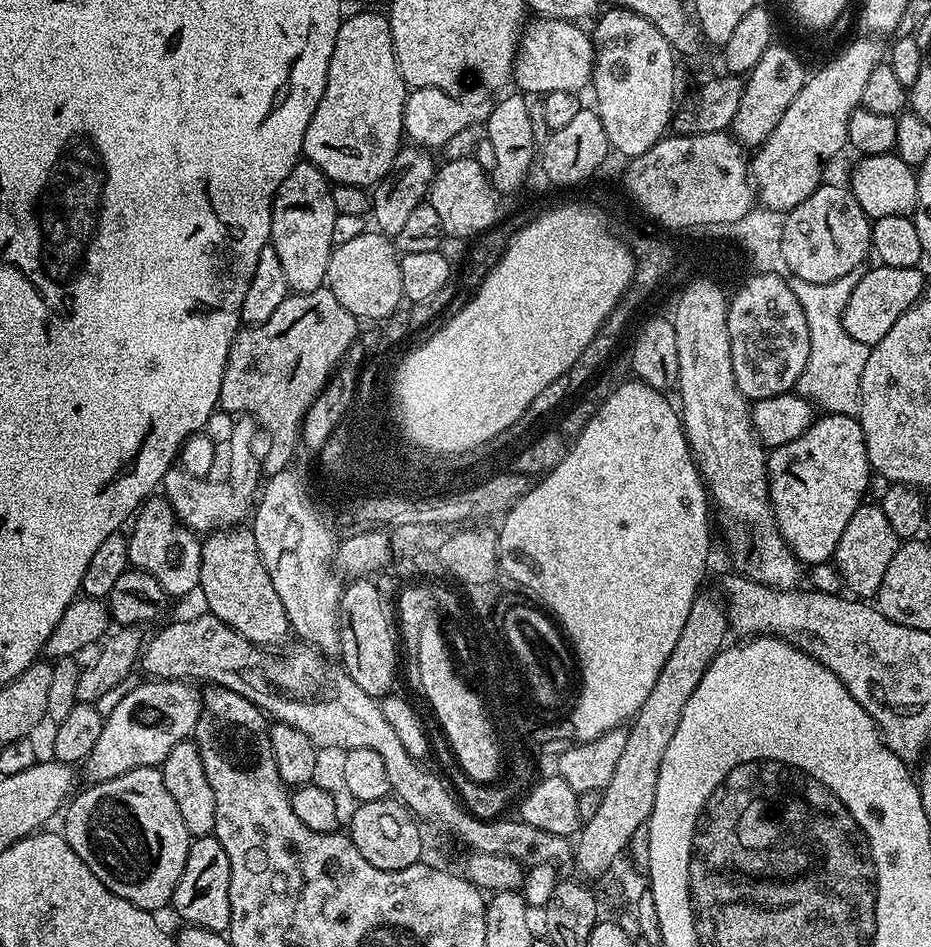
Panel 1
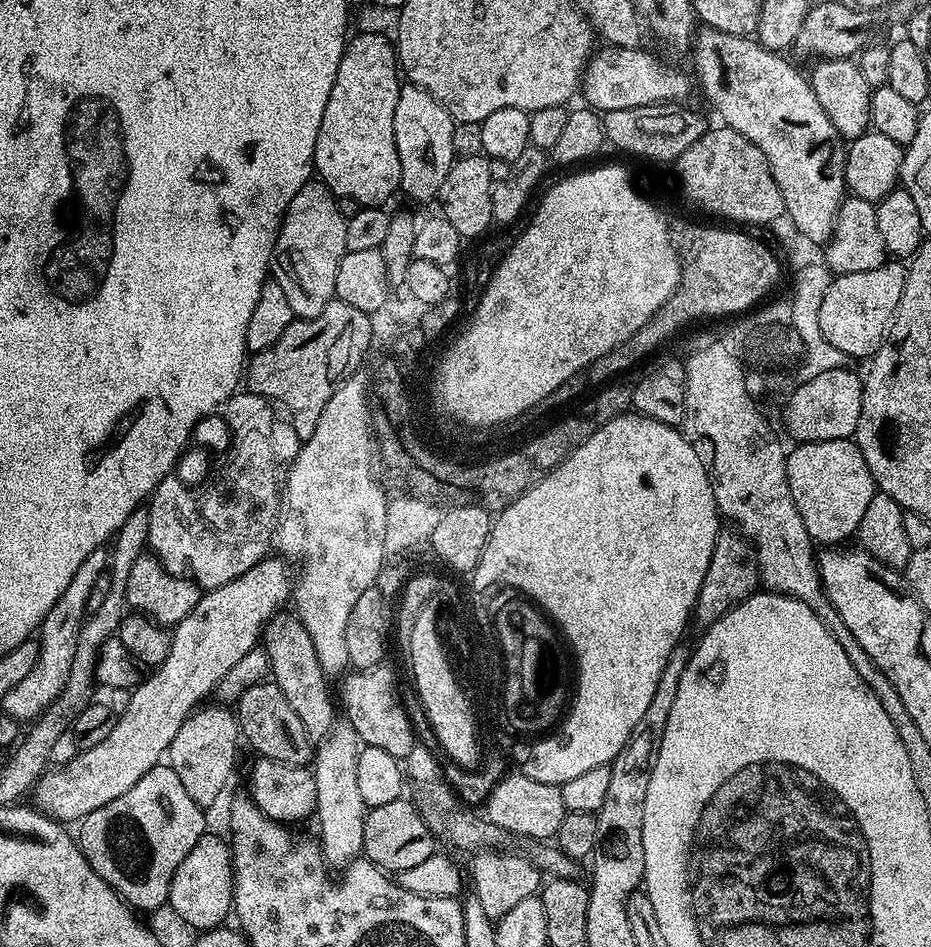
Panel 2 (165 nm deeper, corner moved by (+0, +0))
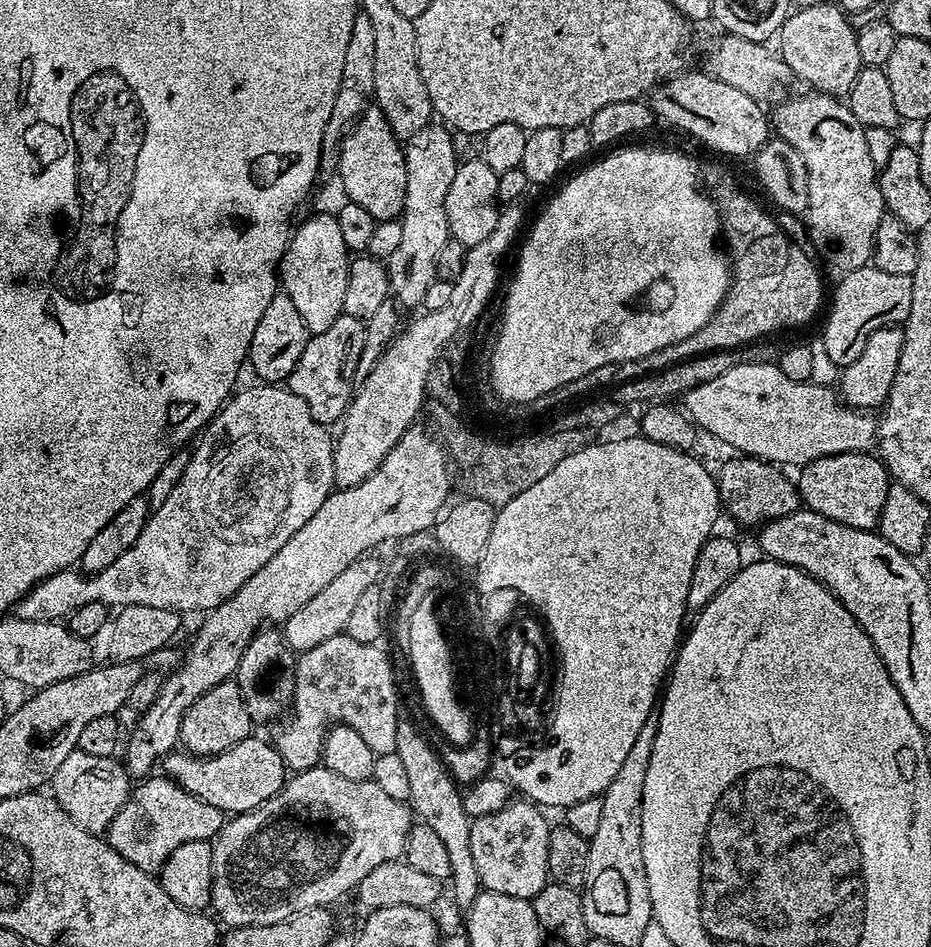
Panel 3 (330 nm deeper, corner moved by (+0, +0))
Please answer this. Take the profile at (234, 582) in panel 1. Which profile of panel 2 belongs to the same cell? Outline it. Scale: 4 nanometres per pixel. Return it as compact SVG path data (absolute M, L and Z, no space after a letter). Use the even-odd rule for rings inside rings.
M284 615L273 616L262 637L263 647L268 650L270 676L282 694L286 694L286 702L290 702L294 714L302 718L302 726L306 726L308 737L314 742L322 742L338 723L338 704L332 701L332 692L328 689L330 677L322 670L322 662L318 662L314 642L310 642L310 634L304 629L299 615Z

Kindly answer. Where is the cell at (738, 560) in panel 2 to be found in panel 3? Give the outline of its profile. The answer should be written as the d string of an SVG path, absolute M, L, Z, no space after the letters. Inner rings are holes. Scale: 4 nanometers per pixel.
M743 454L733 455L733 460L728 460L721 466L720 472L715 473L716 489L720 495L720 503L723 511L728 512L740 524L756 524L755 526L763 526L769 520L777 520L786 514L797 511L801 507L799 487L795 483L792 484L783 476L781 469L775 464L768 463L767 460L757 460L754 456L745 456Z

